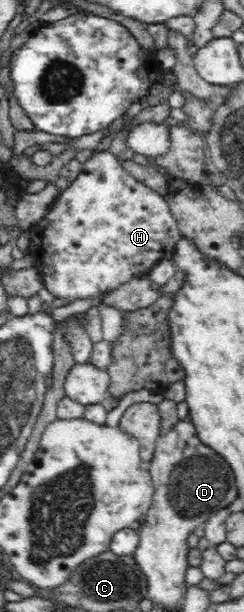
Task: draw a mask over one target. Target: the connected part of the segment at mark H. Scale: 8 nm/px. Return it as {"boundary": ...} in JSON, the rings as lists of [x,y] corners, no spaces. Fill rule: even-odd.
{"boundary":[[[93,151],[93,155],[84,164],[81,164],[80,175],[70,184],[70,186],[62,192],[49,212],[42,217],[39,222],[30,230],[28,230],[30,238],[30,248],[28,250],[29,255],[35,262],[34,266],[39,269],[42,277],[42,282],[45,288],[47,288],[55,298],[70,301],[73,303],[75,300],[93,299],[95,296],[104,296],[110,290],[132,280],[134,276],[141,276],[147,274],[151,268],[162,259],[169,259],[174,253],[175,245],[182,238],[181,231],[179,230],[179,224],[173,217],[169,202],[166,198],[160,196],[158,192],[154,192],[148,186],[142,184],[133,178],[124,168],[121,166],[121,162],[116,158],[114,153],[110,151]]]}

